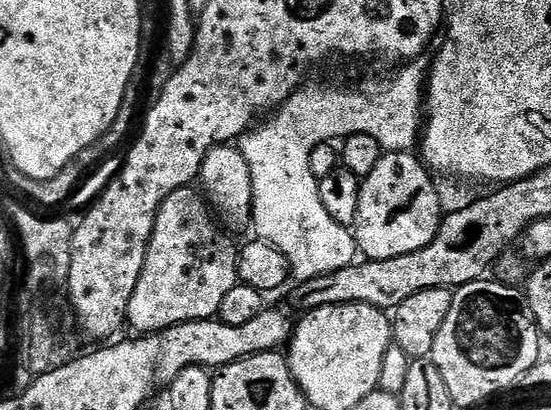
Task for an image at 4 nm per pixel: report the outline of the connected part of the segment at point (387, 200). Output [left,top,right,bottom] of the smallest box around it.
[355,153,443,260]

